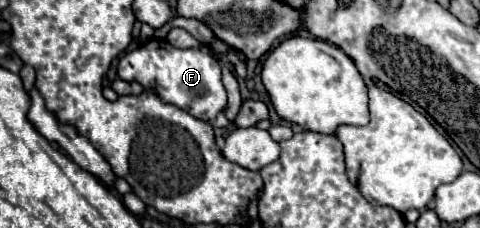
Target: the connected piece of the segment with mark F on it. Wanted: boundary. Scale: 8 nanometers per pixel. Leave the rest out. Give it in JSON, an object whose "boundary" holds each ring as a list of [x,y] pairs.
{"boundary":[[[150,39],[142,47],[124,53],[118,61],[118,77],[128,83],[136,81],[144,89],[160,93],[166,103],[172,103],[204,121],[214,121],[226,107],[226,89],[222,85],[218,61],[200,49],[176,49],[166,39]]]}

